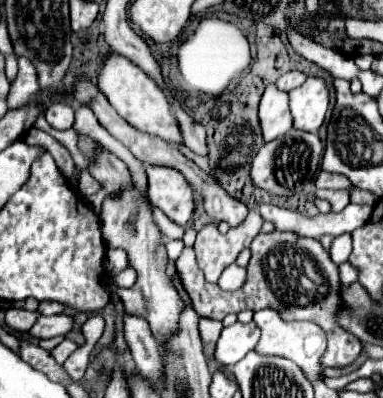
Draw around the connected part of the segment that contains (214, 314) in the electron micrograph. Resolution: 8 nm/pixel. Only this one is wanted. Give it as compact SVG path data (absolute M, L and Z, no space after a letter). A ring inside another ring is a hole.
M259 233L251 243L251 261L247 265L247 281L239 291L223 291L219 285L207 283L201 269L195 263L193 247L185 247L177 259L179 279L191 299L191 305L199 317L223 321L227 313L241 313L245 309L259 311L271 307L279 311L283 319L311 319L327 333L329 347L323 355L323 365L345 367L360 355L362 343L355 335L335 325L335 309L339 309L339 269L325 253L321 243L311 237L299 237L295 233Z

